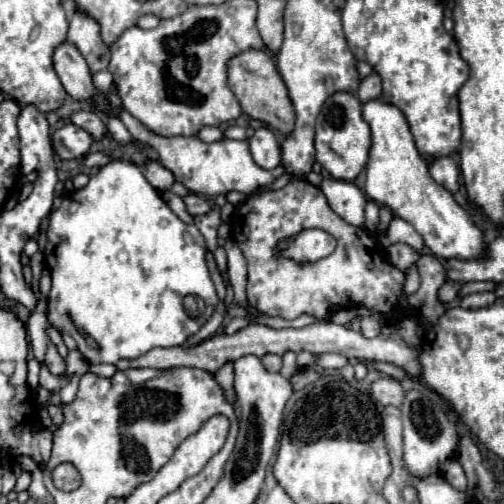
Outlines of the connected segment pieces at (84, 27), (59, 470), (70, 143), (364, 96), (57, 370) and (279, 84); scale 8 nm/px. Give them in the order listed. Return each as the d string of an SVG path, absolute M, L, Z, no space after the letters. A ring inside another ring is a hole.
M76 11L72 15L68 41L80 51L80 55L86 59L92 73L108 67L108 59L110 59L108 45L100 37L98 21L94 21L88 13Z
M58 465L52 479L54 479L54 485L62 491L74 491L80 485L78 469L74 469L74 465Z
M66 123L64 127L56 129L54 135L52 135L52 145L54 145L54 151L62 157L62 159L82 159L88 155L90 147L94 143L94 137L76 127L74 123Z
M372 73L370 77L362 79L360 87L358 87L358 99L368 101L368 99L376 99L382 95L382 79L378 77L378 73Z
M48 343L48 353L46 353L46 361L44 361L50 369L52 375L64 375L66 373L66 363L64 359L58 355L56 347L52 343Z
M250 49L250 51L234 57L230 61L230 69L228 69L228 83L230 83L230 89L234 91L234 95L238 97L242 111L246 115L268 123L270 127L278 129L284 135L290 135L294 131L294 121L296 121L294 105L288 97L288 89L280 77L276 65L272 63L272 59L268 57L266 51Z

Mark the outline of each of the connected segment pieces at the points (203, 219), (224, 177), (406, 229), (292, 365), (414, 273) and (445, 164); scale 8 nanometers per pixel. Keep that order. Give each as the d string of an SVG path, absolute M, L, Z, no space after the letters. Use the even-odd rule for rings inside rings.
M212 209L208 211L206 215L200 215L200 217L194 217L194 225L200 229L200 233L204 235L206 239L206 247L214 253L216 249L216 229L220 225L220 213L218 209Z
M122 111L120 119L124 121L126 129L130 131L134 139L144 141L158 151L160 163L164 163L164 167L174 173L178 183L182 183L188 191L198 193L198 195L220 195L220 193L230 193L230 191L240 191L244 195L250 195L258 187L274 183L284 173L282 165L270 171L258 167L254 159L250 157L248 141L234 141L234 139L224 137L214 143L202 143L198 137L160 137L152 133L150 129L146 129L128 111Z
M394 217L394 219L390 221L388 233L380 235L378 239L380 239L380 243L382 243L384 249L390 247L390 245L394 245L394 243L406 243L406 245L414 247L416 251L420 251L420 249L424 247L424 241L422 241L422 237L416 233L416 229L414 229L410 223L406 223L404 219L400 219L400 217Z
M284 353L282 355L282 375L286 379L290 379L294 373L298 371L298 365L296 365L296 353Z
M415 265L410 268L408 275L406 276L406 281L404 284L404 294L408 296L417 291L420 284L419 274Z
M444 155L444 157L438 157L438 159L430 161L428 169L430 169L430 175L432 175L432 179L436 183L446 187L448 191L458 191L458 187L460 187L460 183L458 183L460 171L458 171L456 161L450 155Z

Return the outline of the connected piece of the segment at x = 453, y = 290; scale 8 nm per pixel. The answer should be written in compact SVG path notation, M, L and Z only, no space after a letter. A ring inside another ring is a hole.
M454 283L454 285L442 285L440 291L438 291L438 301L440 301L442 305L452 303L452 301L456 299L456 295L458 295L458 289L460 289L460 283Z

